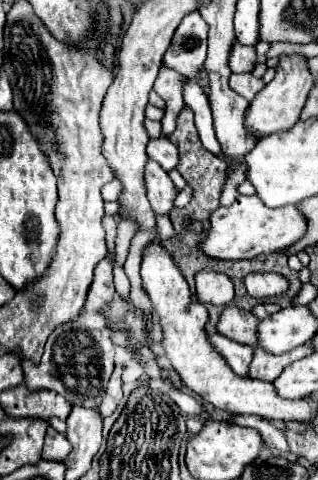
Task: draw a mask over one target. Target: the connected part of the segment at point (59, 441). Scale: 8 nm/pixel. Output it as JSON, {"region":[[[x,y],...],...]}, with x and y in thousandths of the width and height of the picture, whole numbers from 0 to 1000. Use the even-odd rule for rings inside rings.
{"region":[[[154,888],[129,950],[148,958],[204,958],[217,950],[217,938],[223,938],[223,929],[217,929],[217,917],[204,913],[204,904],[192,904]]]}

